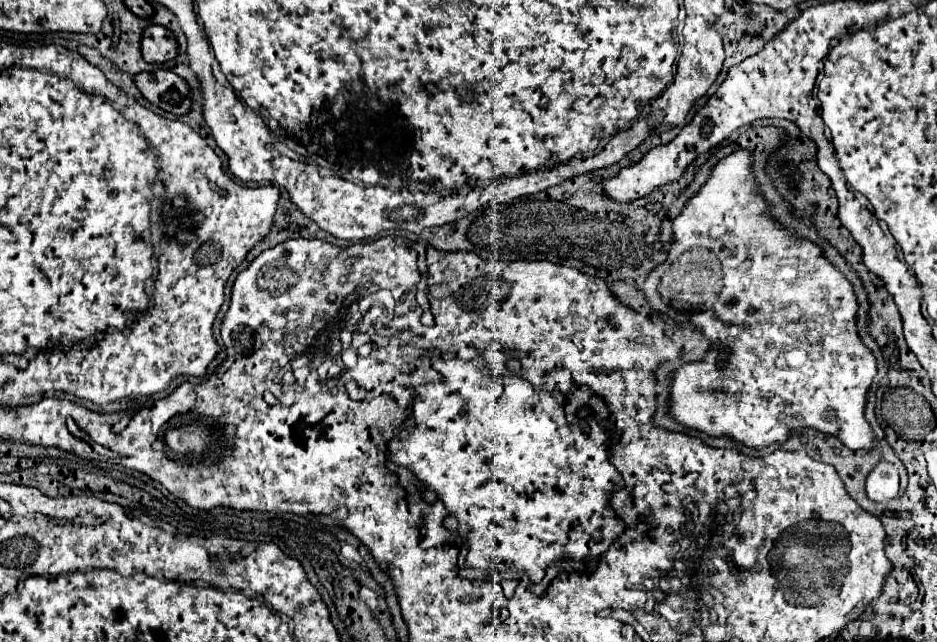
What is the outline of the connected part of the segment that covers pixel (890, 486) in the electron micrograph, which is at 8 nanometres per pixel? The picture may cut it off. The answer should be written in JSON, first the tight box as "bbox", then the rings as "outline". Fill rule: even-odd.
{"bbox":[865,460,899,502],"outline":[[[885,460],[877,462],[877,466],[867,476],[865,490],[867,490],[867,496],[875,502],[895,498],[897,490],[899,490],[897,468],[891,462],[885,462]]]}

